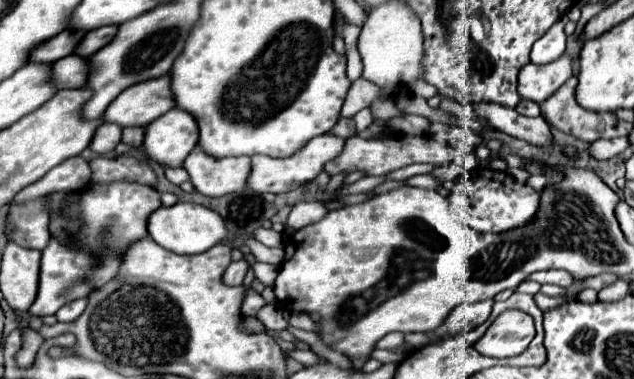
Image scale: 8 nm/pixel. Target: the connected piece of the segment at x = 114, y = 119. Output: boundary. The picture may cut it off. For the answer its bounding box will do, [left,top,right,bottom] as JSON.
[103,73,175,127]

